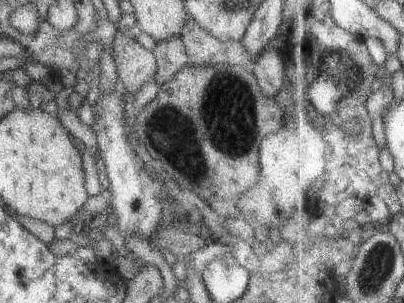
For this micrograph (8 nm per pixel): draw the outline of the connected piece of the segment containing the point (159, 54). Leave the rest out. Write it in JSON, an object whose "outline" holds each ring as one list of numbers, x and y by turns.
{"outline":[[180,36,159,40,156,42,152,54,156,61,154,80,158,86,169,82,187,62,185,46,183,46]]}

